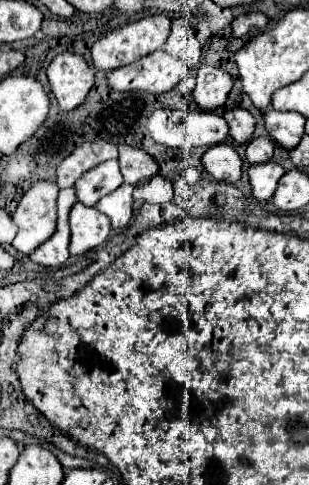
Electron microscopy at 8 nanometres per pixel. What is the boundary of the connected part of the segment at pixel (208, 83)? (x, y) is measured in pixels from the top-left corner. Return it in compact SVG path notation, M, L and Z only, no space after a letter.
M201 64L195 72L195 102L201 110L217 110L225 104L229 92L233 88L233 78L229 72Z

